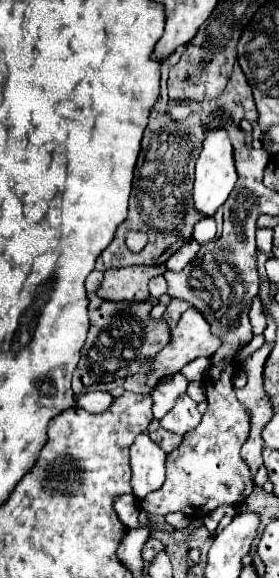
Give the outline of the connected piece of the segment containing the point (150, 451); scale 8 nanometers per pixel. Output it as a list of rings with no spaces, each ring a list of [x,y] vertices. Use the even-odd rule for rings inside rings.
[[[147,433],[135,437],[135,443],[131,445],[133,495],[143,499],[165,483],[165,459],[167,453]]]

